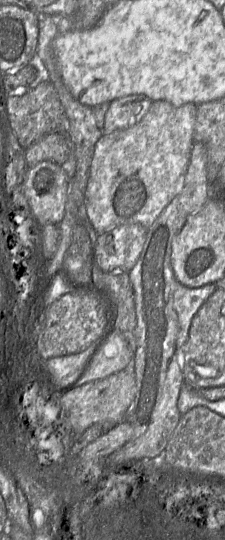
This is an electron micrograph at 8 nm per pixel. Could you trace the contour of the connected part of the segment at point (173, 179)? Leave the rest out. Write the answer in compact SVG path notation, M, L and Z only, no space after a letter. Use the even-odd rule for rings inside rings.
M164 100L153 101L148 112L135 125L103 133L95 145L85 190L86 213L98 234L124 224L137 223L148 228L180 194L194 143L197 108L194 103L175 106Z

